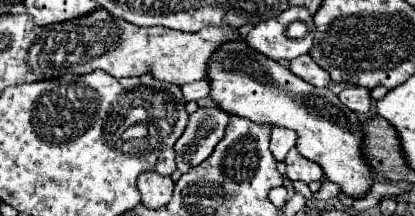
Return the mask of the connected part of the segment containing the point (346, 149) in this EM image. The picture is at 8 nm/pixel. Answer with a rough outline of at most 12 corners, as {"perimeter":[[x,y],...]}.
{"perimeter":[[244,39],[210,57],[208,97],[296,131],[346,195],[372,189],[362,125],[330,89]]}

